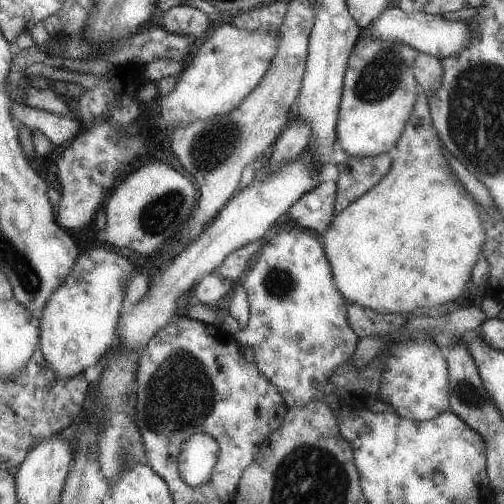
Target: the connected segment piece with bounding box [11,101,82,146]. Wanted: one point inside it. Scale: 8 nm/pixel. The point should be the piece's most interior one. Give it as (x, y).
(60, 130)

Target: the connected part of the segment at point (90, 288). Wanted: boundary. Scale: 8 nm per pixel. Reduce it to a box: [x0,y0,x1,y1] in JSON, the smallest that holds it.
[39,248,138,379]

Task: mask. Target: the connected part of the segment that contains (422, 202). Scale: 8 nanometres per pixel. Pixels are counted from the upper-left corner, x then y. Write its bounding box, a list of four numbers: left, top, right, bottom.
[320,91,487,314]

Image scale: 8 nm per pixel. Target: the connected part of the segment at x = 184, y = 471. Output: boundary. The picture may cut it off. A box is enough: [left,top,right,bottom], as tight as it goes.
[177,434,219,487]

